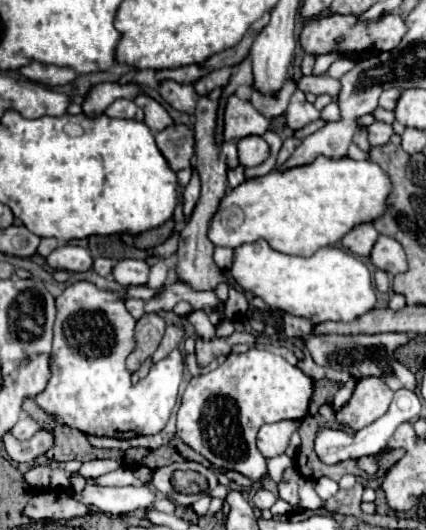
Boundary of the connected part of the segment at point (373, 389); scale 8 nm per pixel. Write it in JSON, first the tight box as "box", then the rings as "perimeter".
{"box":[337,378,391,430],"perimeter":[[[361,378],[353,390],[353,396],[349,398],[349,402],[337,412],[337,420],[339,422],[345,422],[351,430],[359,430],[359,428],[365,428],[369,426],[371,422],[375,422],[377,418],[381,418],[387,410],[389,410],[389,404],[391,404],[391,390],[385,382],[381,382],[381,378]]]}

